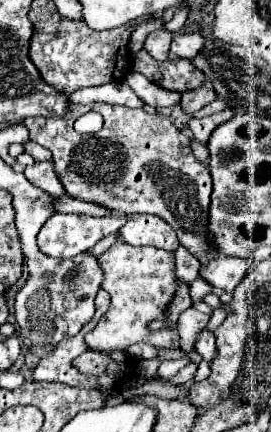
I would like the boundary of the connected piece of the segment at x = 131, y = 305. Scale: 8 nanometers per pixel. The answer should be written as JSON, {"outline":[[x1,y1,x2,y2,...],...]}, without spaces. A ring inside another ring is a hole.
{"outline":[[117,237,115,245,111,245,101,257,99,267,103,271,101,289,111,295,109,311,99,319,89,337,89,347,99,347,103,351,109,349,129,349,133,343,145,341,153,347,179,347,177,329,159,329,151,331,147,325,149,321,163,321,167,317,167,307,177,291,177,277,173,265,173,253,161,251,155,247,131,247]]}

